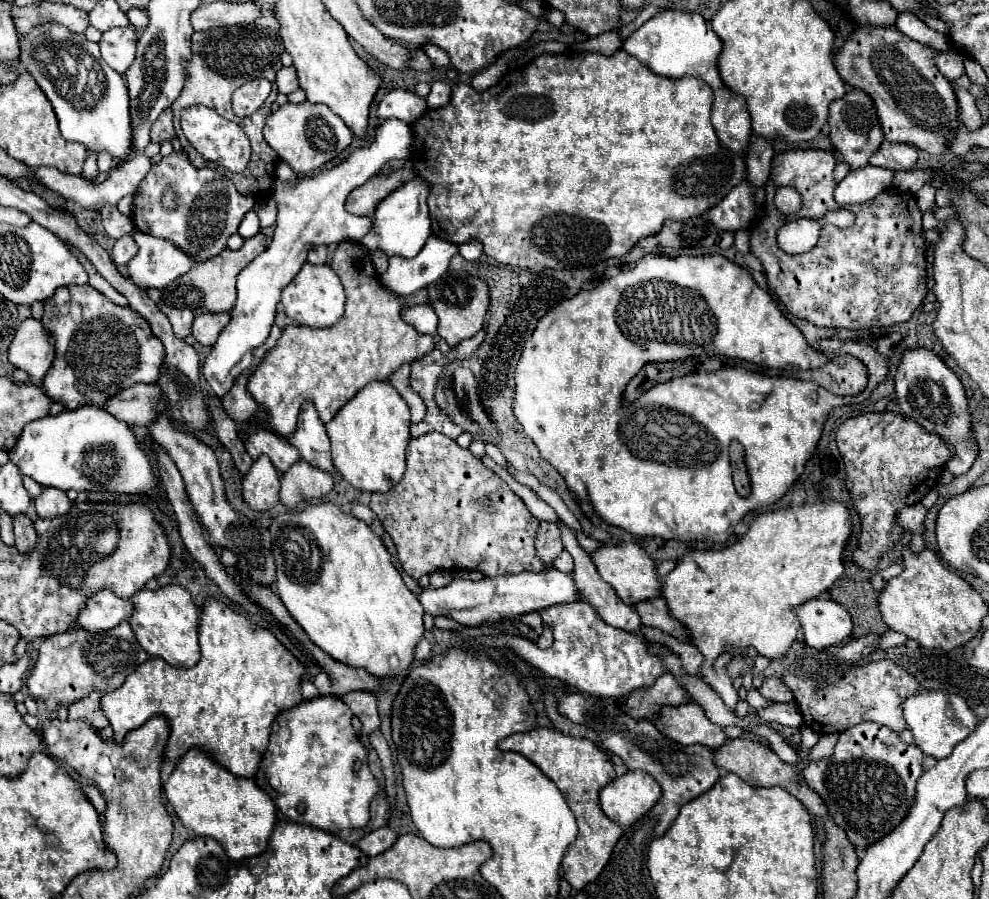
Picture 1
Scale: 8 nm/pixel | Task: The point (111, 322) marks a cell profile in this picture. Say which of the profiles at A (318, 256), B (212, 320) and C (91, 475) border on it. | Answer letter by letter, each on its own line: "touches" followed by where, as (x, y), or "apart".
A: apart
B: apart
C: touches (84, 404)

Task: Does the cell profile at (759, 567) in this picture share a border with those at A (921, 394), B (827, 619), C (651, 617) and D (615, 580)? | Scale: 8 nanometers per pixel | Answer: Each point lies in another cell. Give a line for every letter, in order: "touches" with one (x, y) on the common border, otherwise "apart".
A: apart
B: touches (803, 603)
C: touches (674, 617)
D: touches (660, 588)

